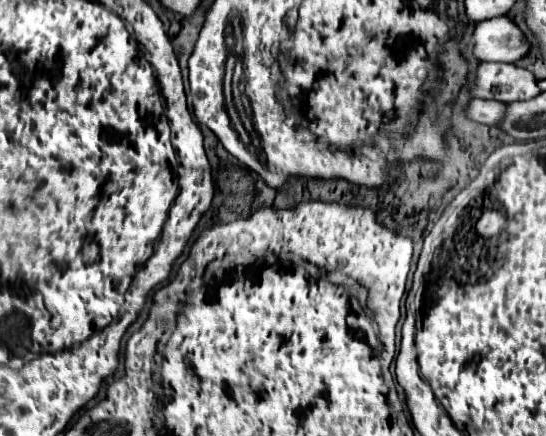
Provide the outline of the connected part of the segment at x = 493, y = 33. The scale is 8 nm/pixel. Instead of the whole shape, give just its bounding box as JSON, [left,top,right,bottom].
[473,16,529,62]

